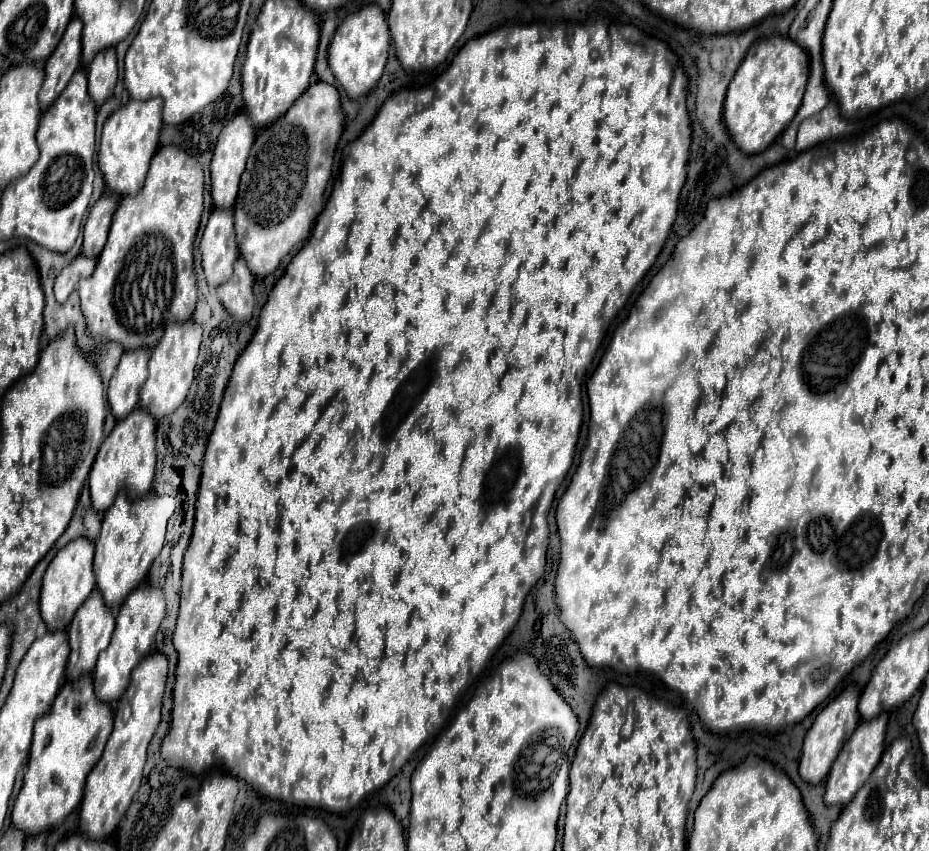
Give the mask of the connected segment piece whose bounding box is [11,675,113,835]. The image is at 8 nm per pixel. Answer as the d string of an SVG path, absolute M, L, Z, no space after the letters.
M81 675L75 681L67 681L57 693L51 709L35 721L23 787L11 813L13 827L27 835L37 835L59 825L73 811L73 807L79 805L85 779L93 765L97 765L111 731L113 711L107 703L97 701L91 675Z

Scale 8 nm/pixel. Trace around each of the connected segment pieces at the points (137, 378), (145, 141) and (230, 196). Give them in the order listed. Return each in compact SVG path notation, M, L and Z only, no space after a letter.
M151 349L125 351L117 365L117 371L111 377L107 399L113 415L117 419L127 417L139 403L139 391L147 381L147 363Z
M155 99L127 103L119 107L103 125L99 143L99 169L105 177L107 189L117 195L137 195L143 189L149 161L159 147L159 131L163 125L163 103L153 101Z
M245 113L235 115L235 119L223 127L223 131L217 139L215 151L213 151L213 159L211 159L211 197L213 197L215 207L221 207L221 209L233 207L237 189L239 189L239 179L245 171L245 163L247 163L253 141L255 141L255 127Z

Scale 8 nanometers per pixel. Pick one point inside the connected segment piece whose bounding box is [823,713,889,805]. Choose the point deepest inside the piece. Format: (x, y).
(861, 754)

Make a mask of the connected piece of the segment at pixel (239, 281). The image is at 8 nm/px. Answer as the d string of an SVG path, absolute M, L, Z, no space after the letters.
M239 257L235 261L233 275L223 285L217 287L219 301L239 321L249 321L251 319L251 313L253 313L253 307L255 307L253 281L255 279L249 273L249 267L245 265L245 259Z

